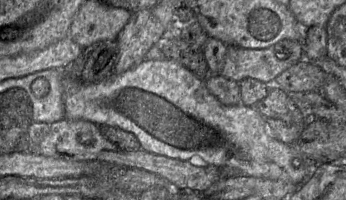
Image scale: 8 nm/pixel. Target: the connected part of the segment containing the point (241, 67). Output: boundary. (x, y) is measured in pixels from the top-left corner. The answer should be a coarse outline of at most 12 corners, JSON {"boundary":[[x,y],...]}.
{"boundary":[[228,46],[218,74],[273,85],[292,65],[264,49]]}

